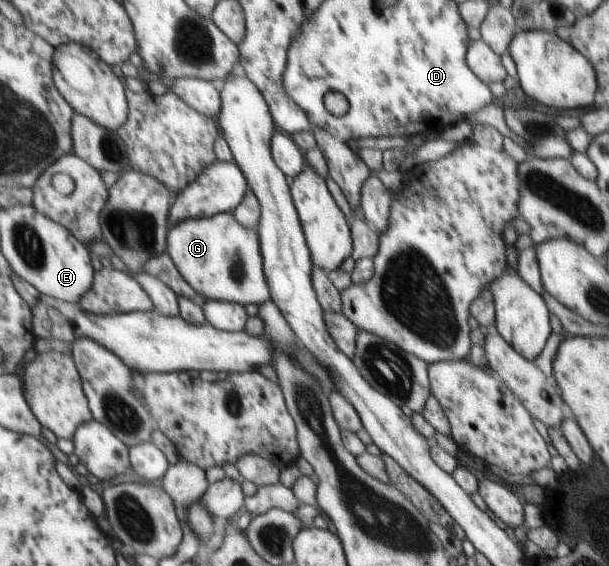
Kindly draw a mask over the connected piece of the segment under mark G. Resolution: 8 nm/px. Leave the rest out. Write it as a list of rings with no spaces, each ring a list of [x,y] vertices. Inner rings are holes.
[[[234,212],[212,218],[184,219],[182,223],[169,227],[166,251],[176,261],[181,275],[206,301],[242,303],[254,310],[271,299],[260,233],[240,223]]]

